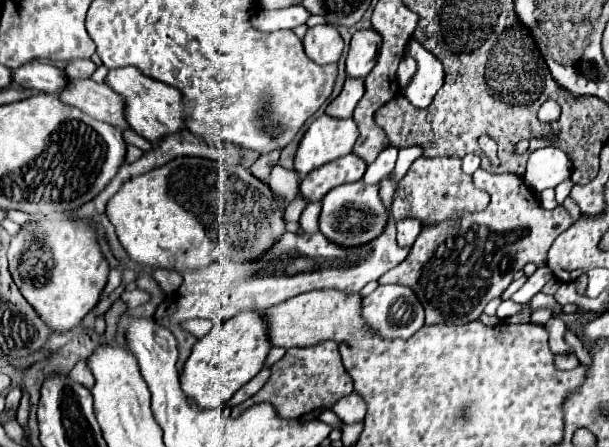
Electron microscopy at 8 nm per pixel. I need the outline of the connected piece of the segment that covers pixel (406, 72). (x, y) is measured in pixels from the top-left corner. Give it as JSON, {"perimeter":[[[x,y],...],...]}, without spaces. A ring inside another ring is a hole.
{"perimeter":[[[408,55],[400,61],[400,67],[398,67],[398,83],[400,83],[400,89],[404,93],[404,89],[408,87],[410,79],[414,77],[414,71],[416,71],[416,61]]]}

